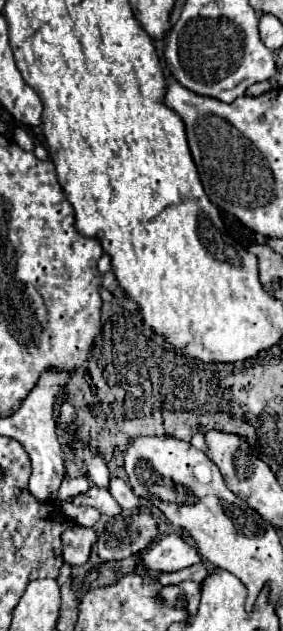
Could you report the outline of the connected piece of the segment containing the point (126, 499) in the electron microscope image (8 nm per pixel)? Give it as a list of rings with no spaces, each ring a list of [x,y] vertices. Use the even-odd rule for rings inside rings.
[[[113,477],[111,479],[111,485],[109,485],[109,491],[111,495],[117,499],[117,503],[123,507],[123,509],[137,509],[139,507],[139,497],[133,493],[133,489],[123,481],[123,479],[117,479]]]

